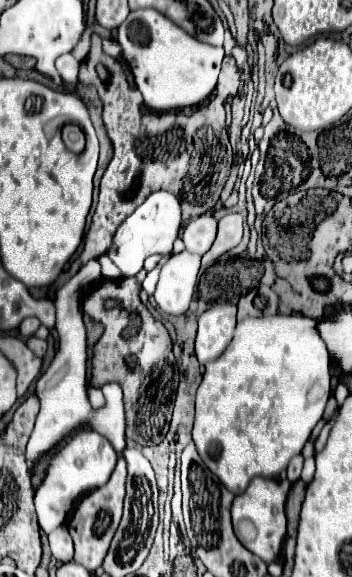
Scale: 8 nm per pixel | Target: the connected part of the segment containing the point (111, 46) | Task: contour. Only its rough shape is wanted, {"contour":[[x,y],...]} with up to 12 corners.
{"contour":[[112,37],[102,39],[106,55],[118,59],[122,47]]}

